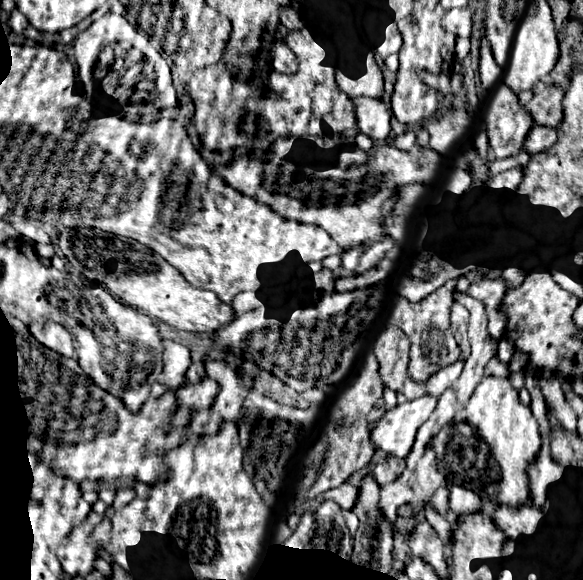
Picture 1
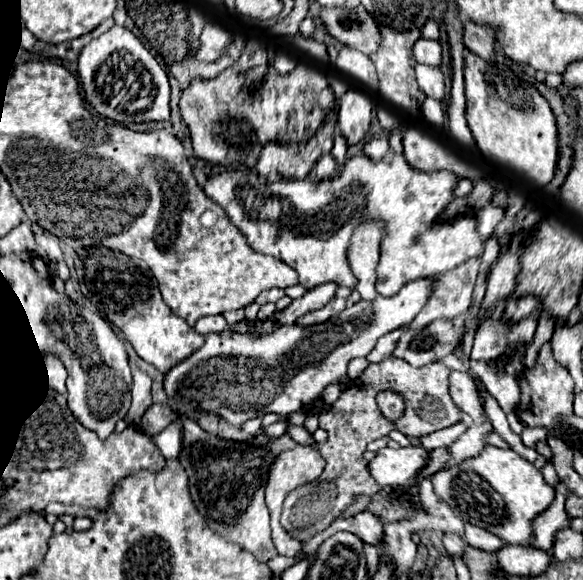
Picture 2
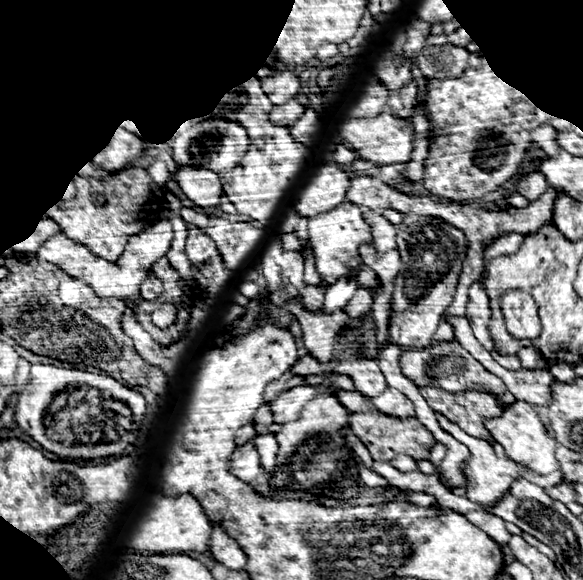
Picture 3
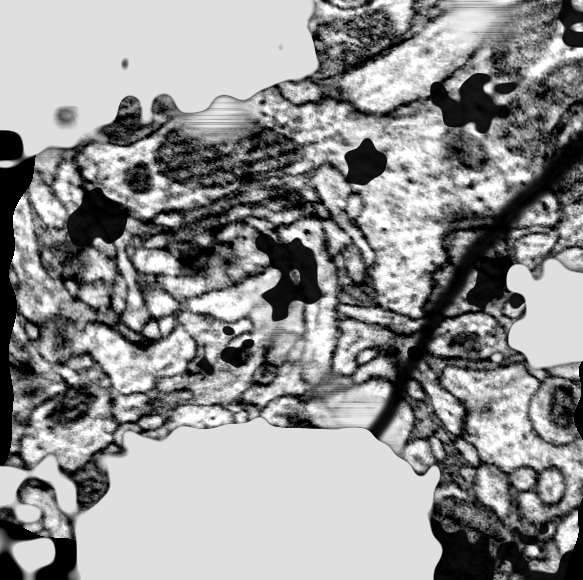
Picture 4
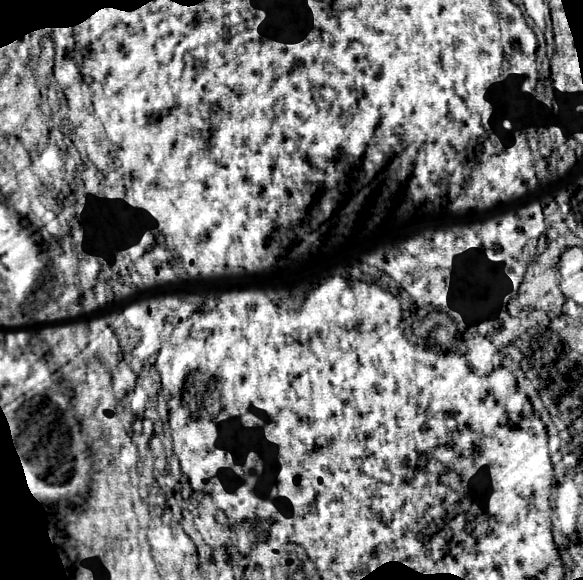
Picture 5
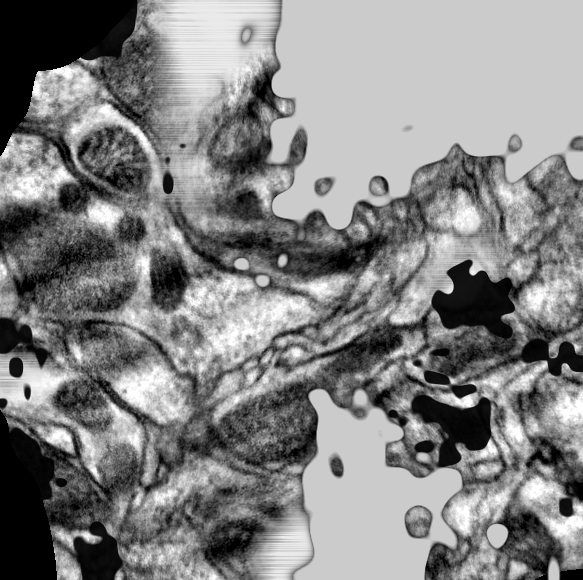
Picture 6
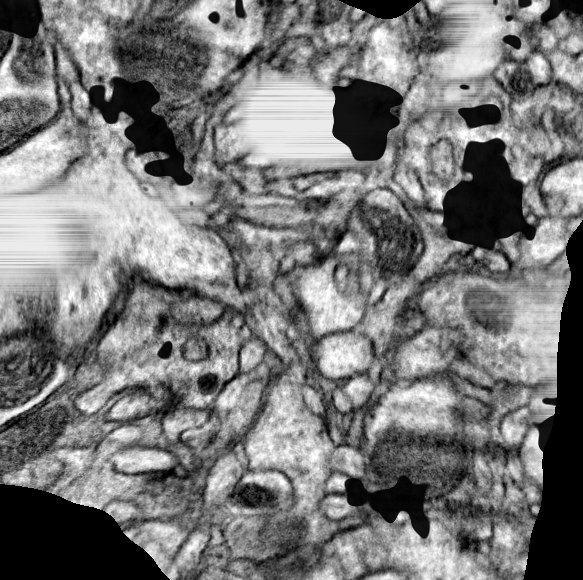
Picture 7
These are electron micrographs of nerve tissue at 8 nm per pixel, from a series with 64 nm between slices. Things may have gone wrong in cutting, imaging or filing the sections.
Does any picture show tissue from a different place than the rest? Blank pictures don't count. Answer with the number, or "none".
5

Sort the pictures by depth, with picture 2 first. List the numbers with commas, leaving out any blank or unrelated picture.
2, 1, 6, 3, 7, 4

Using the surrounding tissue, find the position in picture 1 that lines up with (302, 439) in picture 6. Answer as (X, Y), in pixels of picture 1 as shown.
(328, 367)

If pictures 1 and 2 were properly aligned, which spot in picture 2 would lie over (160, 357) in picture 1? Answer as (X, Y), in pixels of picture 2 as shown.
(131, 394)

